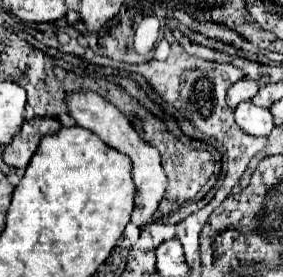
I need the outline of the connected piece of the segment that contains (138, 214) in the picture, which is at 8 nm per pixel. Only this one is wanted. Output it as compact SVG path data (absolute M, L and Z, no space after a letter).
M95 91L69 93L65 97L65 105L67 105L67 111L75 119L77 125L97 133L109 147L113 147L113 149L131 157L131 161L133 161L133 181L137 185L137 205L135 205L131 221L137 227L145 227L149 223L149 219L153 217L153 213L159 209L159 203L161 203L165 189L167 189L167 177L165 177L165 171L161 167L159 151L139 137L139 133L133 129L127 115L123 115L115 105L111 105L99 93L95 95Z

